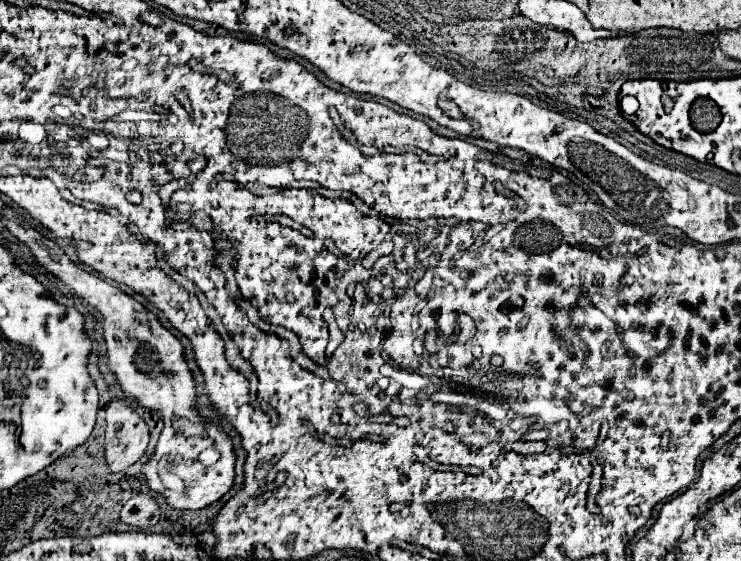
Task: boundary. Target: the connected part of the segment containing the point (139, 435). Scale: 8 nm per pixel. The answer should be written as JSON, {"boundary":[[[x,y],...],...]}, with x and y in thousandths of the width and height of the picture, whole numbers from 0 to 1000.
{"boundary":[[[151,711],[143,725],[143,822],[159,843],[184,825],[202,786],[202,765],[173,711]]]}

